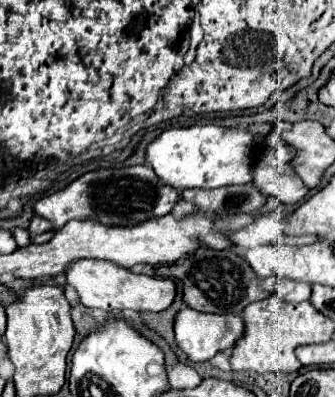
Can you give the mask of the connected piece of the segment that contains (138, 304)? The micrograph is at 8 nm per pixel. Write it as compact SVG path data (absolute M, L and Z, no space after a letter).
M79 259L65 269L67 285L75 287L81 303L85 307L99 307L105 311L163 311L175 299L175 283L171 279L157 279L147 275L135 275L127 269L121 269L109 261L97 259Z

